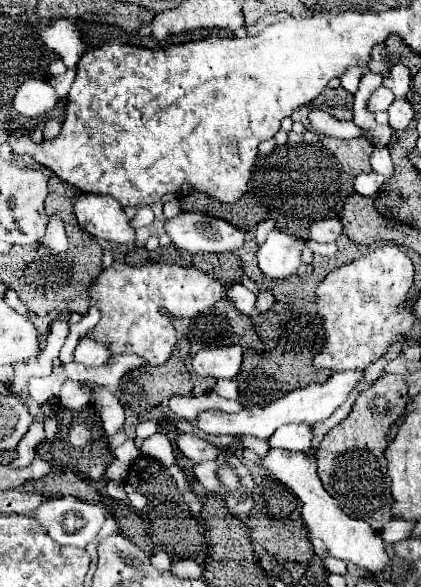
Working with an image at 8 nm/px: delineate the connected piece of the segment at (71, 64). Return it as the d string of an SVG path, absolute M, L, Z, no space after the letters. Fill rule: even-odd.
M60 18L52 26L42 26L40 34L42 34L44 46L56 52L68 68L76 68L80 56L86 50L90 50L90 46L82 40L82 34L72 20Z

